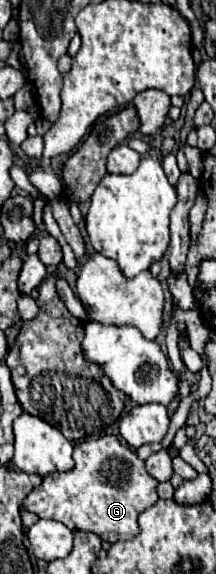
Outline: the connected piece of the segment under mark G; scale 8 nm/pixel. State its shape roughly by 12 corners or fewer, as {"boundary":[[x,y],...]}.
{"boundary":[[111,434],[79,442],[23,510],[107,542],[133,540],[159,500]]}

